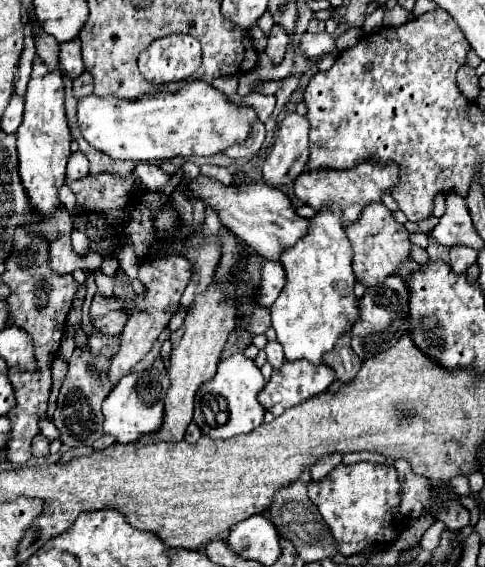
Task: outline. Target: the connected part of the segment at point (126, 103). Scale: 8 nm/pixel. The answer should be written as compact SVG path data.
M191 81L179 91L155 91L137 99L83 97L77 101L77 121L81 135L95 149L111 159L173 159L215 155L231 145L243 143L257 113L247 105L235 105L205 81Z

